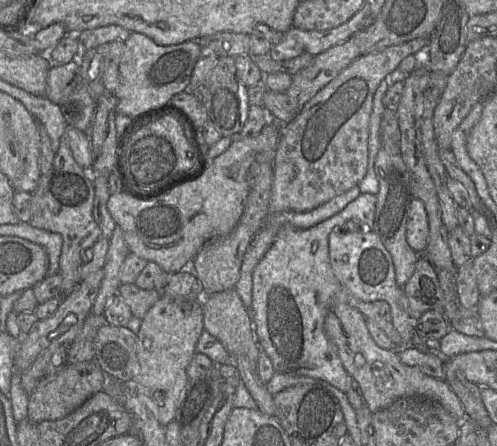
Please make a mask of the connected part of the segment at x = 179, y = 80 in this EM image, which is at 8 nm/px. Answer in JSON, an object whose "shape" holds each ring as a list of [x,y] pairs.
{"shape":[[[131,32],[125,41],[125,49],[119,64],[120,83],[113,93],[117,113],[131,117],[132,121],[148,111],[165,105],[175,94],[185,91],[201,49],[195,41],[162,46],[143,33]]]}

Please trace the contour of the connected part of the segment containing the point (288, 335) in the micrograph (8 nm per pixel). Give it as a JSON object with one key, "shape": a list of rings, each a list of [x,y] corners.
{"shape":[[[365,193],[361,194],[358,196],[354,201],[350,202],[342,211],[339,213],[333,215],[332,217],[320,222],[319,224],[308,228],[308,229],[297,229],[292,226],[283,226],[279,230],[277,237],[273,244],[270,246],[268,251],[265,253],[263,258],[259,261],[259,263],[255,266],[253,270],[253,286],[252,286],[252,320],[253,320],[253,326],[254,326],[254,333],[256,336],[256,340],[260,348],[270,357],[274,370],[276,372],[281,372],[281,373],[289,373],[289,374],[294,374],[294,375],[299,375],[299,376],[308,376],[312,377],[317,380],[322,380],[325,382],[328,382],[332,384],[333,386],[337,387],[344,393],[347,393],[348,390],[351,387],[351,383],[353,378],[347,373],[346,369],[343,366],[343,363],[338,355],[338,351],[336,346],[328,339],[326,336],[325,330],[324,330],[324,323],[326,316],[331,308],[331,306],[334,303],[334,297],[337,292],[341,290],[345,290],[348,295],[348,303],[358,309],[366,319],[371,319],[374,322],[376,322],[378,325],[385,325],[389,324],[389,321],[387,321],[385,318],[383,318],[380,313],[378,308],[374,303],[371,302],[363,302],[362,300],[359,300],[358,298],[354,297],[352,294],[349,293],[349,291],[342,285],[342,283],[336,278],[331,264],[330,264],[330,258],[329,258],[329,235],[331,231],[336,228],[336,227],[341,227],[341,228],[349,228],[351,226],[363,226],[368,229],[373,230],[373,225],[374,225],[374,219],[375,219],[375,212],[376,212],[376,202],[377,202],[377,197],[374,194],[370,193]]]}

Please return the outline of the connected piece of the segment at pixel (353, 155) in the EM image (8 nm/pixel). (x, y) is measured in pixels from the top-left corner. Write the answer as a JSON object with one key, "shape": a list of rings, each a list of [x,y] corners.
{"shape":[[[417,38],[379,52],[359,56],[310,99],[291,122],[281,124],[280,139],[274,159],[269,201],[270,214],[313,210],[360,183],[368,169],[368,141],[374,94],[380,83],[398,69],[403,59],[415,55],[427,45],[429,38]]]}

